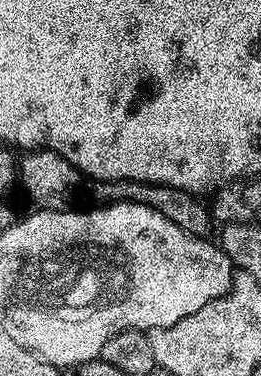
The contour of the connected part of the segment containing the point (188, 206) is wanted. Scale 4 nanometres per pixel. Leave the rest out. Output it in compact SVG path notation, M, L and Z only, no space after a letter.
M27 150L17 159L18 176L21 189L26 189L26 194L35 203L39 210L72 210L81 207L83 204L109 204L112 202L139 202L148 208L156 208L160 216L168 216L176 228L184 228L184 232L197 234L199 236L209 235L210 226L212 227L212 215L205 205L202 206L195 195L189 194L187 190L172 188L171 186L157 186L151 182L100 182L90 181L85 174L81 174L74 165L64 156L60 156L51 150Z

